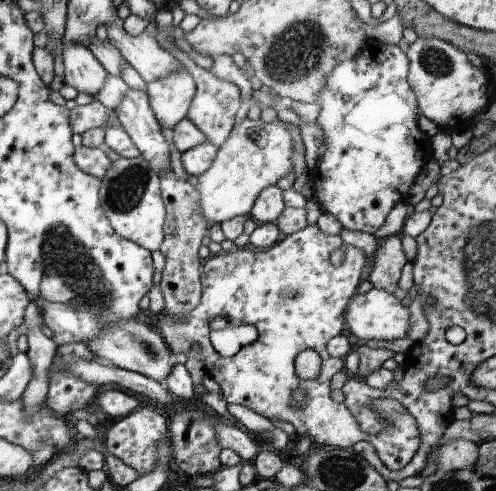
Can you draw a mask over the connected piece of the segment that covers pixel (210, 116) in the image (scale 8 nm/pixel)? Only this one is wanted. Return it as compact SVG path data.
M156 29L152 33L154 33L154 37L160 44L160 47L170 52L170 54L180 61L180 64L187 69L194 79L195 95L190 103L186 116L187 119L190 120L190 122L193 122L196 125L196 128L199 128L206 135L208 142L212 143L217 148L221 147L231 135L231 130L235 125L235 114L241 105L240 88L234 83L216 78L208 69L196 65L189 57L188 53L180 50L174 44L173 40L168 39L163 34L163 31Z

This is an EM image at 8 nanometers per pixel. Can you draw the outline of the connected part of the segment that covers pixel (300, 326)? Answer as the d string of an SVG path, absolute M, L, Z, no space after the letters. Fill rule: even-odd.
M308 225L265 249L244 246L229 252L220 252L219 255L211 256L203 266L200 304L187 314L186 320L177 321L163 315L158 326L163 339L174 354L180 352L187 355L196 342L202 346L202 360L205 366L214 366L206 368L206 374L218 383L228 405L234 403L247 406L271 421L290 422L301 437L308 437L318 448L333 446L352 449L356 443L366 441L372 444L380 460L391 471L397 471L404 468L420 448L421 432L412 413L398 400L388 397L374 399L372 408L379 418L383 419L383 427L377 433L370 434L361 429L360 423L344 403L338 403L330 397L331 378L338 371L345 369L345 361L330 356L326 343L332 337L340 335L346 326L345 312L351 298L357 294L356 290L362 281L361 272L366 262L367 258L359 248L343 243L340 235L326 236L318 225ZM342 248L344 259L339 266L335 266L330 261L330 256L334 250ZM216 316L225 316L230 326L255 326L258 333L256 340L242 347L234 356L223 357L210 340L210 321ZM308 349L315 350L320 355L321 367L315 379L302 380L295 371L295 358ZM298 387L307 390L310 396L304 410L290 408L292 392Z

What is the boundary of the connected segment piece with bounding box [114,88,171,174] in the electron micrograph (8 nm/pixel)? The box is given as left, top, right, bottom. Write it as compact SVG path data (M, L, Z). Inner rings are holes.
M130 88L114 111L141 157L154 172L162 174L168 170L171 166L169 144L154 116L147 92Z

